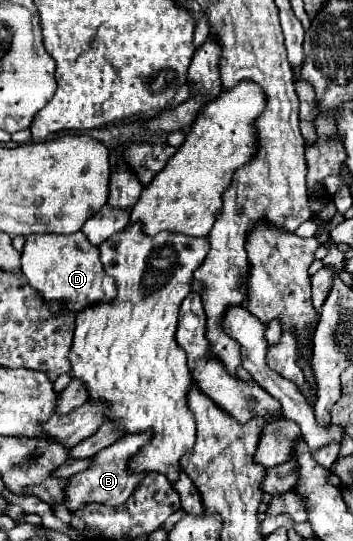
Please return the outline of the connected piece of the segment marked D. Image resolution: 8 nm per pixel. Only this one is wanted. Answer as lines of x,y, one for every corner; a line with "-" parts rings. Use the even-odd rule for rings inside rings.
81,231
73,235
31,233
21,255
21,273
33,289
43,293
51,307
57,309
59,303
65,303
67,309
81,311
91,303
111,301
117,295
115,279
105,273
99,257
99,249
93,247

